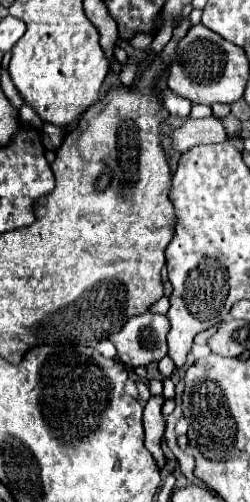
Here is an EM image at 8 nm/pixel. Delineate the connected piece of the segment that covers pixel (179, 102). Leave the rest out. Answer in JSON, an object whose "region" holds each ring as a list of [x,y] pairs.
{"region":[[[166,89],[162,93],[162,103],[168,109],[170,115],[178,115],[178,117],[188,117],[190,115],[190,107],[192,103],[186,97],[180,97],[176,93],[172,93],[170,89]]]}

